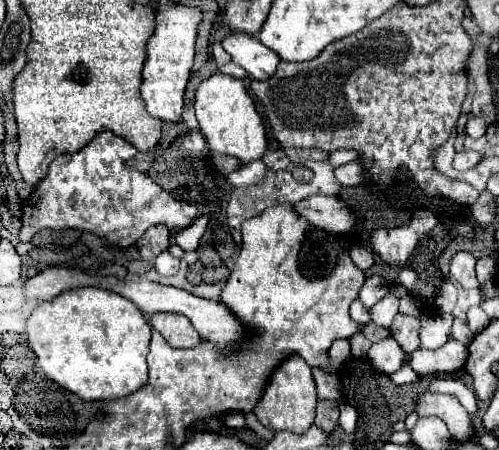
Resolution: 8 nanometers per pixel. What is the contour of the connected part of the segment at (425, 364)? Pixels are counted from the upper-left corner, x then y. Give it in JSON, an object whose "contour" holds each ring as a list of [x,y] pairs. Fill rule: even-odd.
{"contour":[[[447,341],[443,347],[429,351],[417,349],[409,353],[409,365],[417,375],[427,373],[453,373],[463,369],[467,361],[467,347],[459,341]]]}

